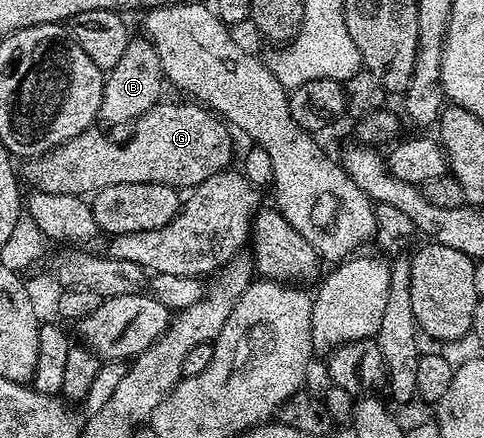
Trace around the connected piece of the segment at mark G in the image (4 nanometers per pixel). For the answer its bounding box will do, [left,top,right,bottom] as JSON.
[20,101,234,196]

